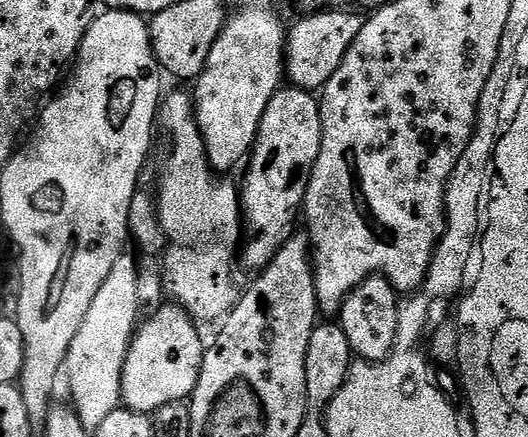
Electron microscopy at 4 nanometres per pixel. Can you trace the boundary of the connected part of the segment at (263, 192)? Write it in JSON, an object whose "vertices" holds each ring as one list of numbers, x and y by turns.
{"vertices":[[284,86,269,101,265,109,265,117,261,117,259,132,255,138,255,147,246,164,247,176,241,179,241,218,245,224,245,242,241,247,241,263,254,269,262,269,271,262,292,234,295,215,300,214,303,198,309,185,309,177,313,173,313,165,317,161,317,153,321,153,321,109,319,100,312,92,302,91,300,87]]}

